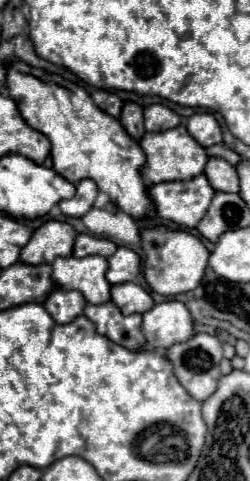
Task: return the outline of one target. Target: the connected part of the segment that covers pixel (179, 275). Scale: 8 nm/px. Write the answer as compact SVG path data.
M159 226L143 230L141 240L145 252L145 280L157 294L175 296L199 286L207 268L209 250L197 236L183 230L167 230Z

